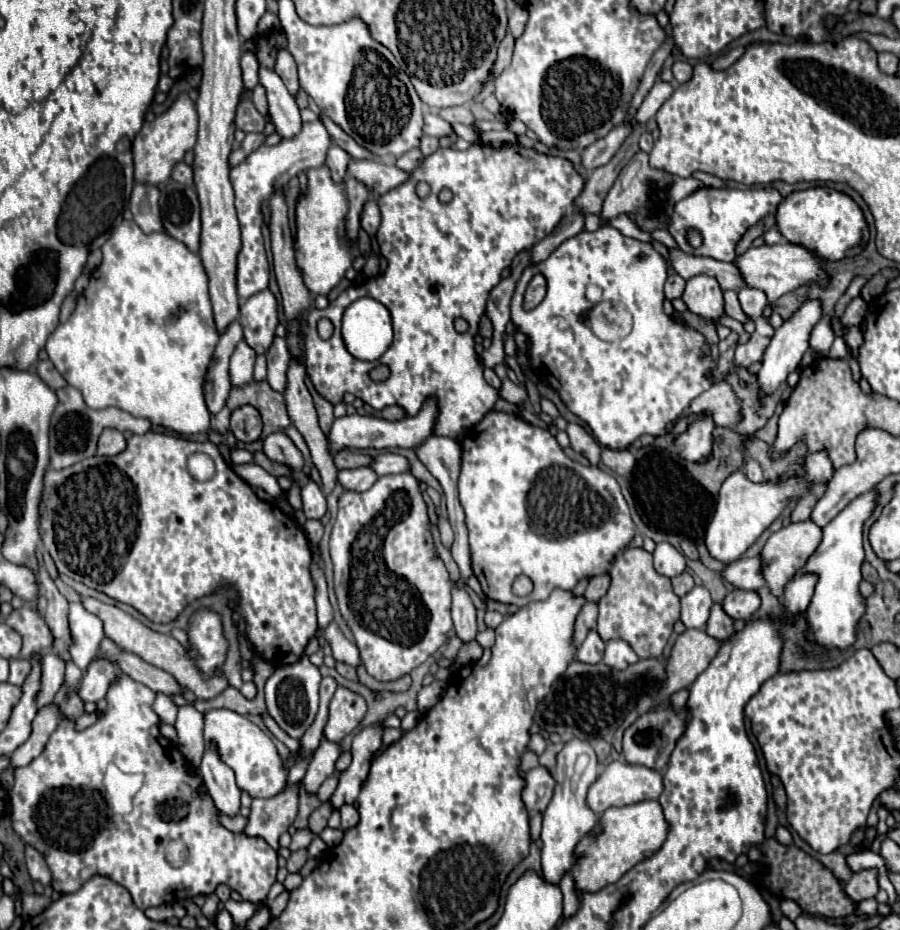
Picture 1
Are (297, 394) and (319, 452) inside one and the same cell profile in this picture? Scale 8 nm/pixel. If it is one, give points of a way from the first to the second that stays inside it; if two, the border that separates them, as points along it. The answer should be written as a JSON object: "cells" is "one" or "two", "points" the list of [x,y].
{"cells":"one","points":[[308,423]]}

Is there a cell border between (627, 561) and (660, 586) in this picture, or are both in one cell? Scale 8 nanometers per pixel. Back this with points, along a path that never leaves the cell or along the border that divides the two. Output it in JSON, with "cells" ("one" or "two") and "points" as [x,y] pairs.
{"cells":"one","points":[[647,567]]}

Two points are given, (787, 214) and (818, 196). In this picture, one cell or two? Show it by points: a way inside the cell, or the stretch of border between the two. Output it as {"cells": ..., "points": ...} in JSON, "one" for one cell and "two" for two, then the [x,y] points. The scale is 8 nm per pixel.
{"cells":"one","points":[[801,210]]}

